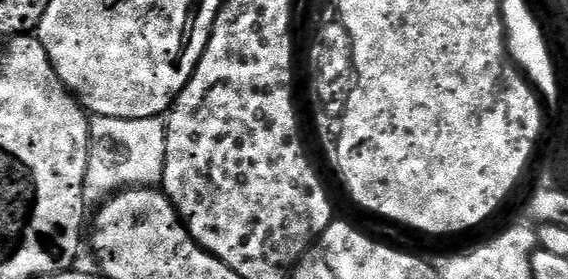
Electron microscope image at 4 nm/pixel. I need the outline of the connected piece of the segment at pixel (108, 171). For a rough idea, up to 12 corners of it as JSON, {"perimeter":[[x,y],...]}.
{"perimeter":[[92,117],[83,193],[158,187],[162,117]]}

